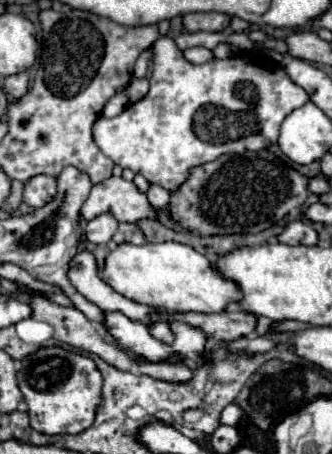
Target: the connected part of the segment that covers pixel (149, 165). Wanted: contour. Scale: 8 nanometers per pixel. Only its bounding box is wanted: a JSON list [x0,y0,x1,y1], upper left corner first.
[93,36,309,192]

